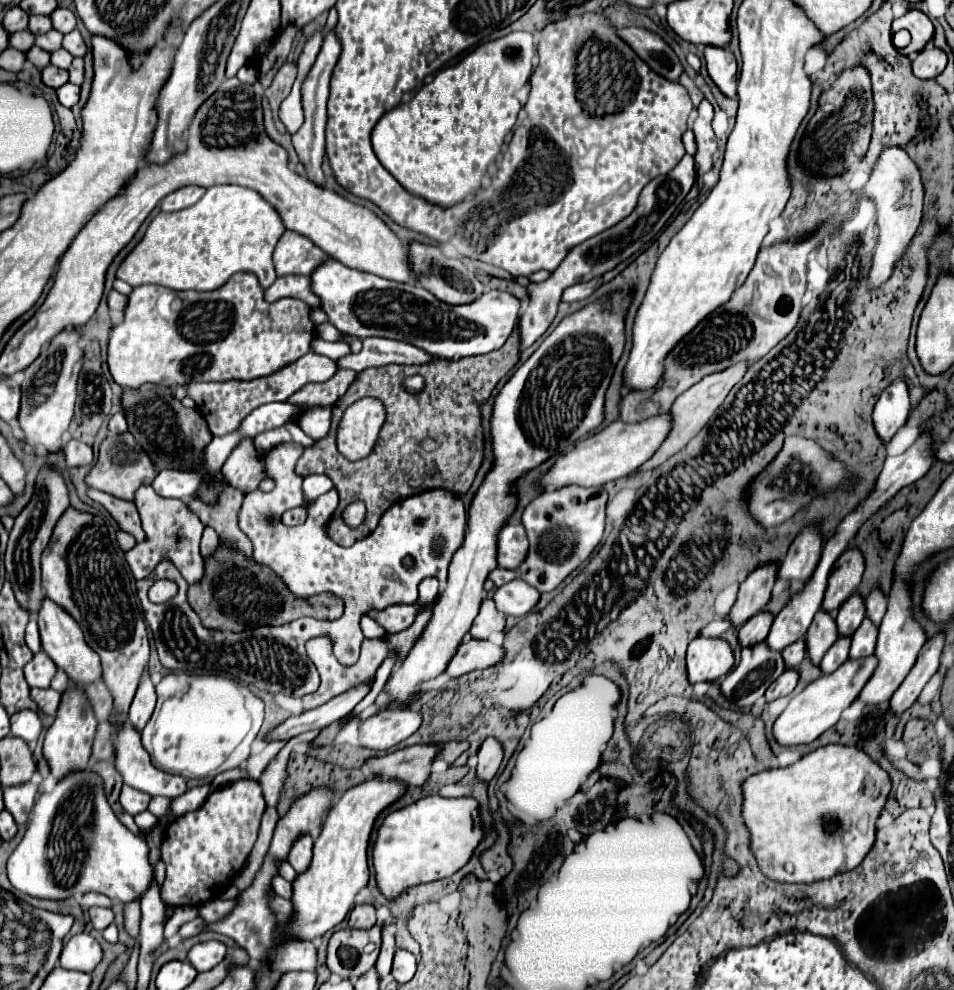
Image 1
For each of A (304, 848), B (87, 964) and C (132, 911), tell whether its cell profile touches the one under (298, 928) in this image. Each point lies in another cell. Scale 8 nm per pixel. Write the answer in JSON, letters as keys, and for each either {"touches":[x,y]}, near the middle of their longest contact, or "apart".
{"A":{"touches":[310,861]},"B":"apart","C":"apart"}

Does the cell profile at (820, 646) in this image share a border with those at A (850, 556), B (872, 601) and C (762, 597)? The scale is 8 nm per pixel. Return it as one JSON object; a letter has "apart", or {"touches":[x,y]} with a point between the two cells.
{"A":{"touches":[827,610]},"B":"apart","C":"apart"}

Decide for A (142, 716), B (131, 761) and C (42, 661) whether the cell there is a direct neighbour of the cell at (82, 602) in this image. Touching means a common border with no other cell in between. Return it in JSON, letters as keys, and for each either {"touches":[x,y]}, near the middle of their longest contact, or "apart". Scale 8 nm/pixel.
{"A":{"touches":[131,702]},"B":{"touches":[122,727]},"C":"apart"}

